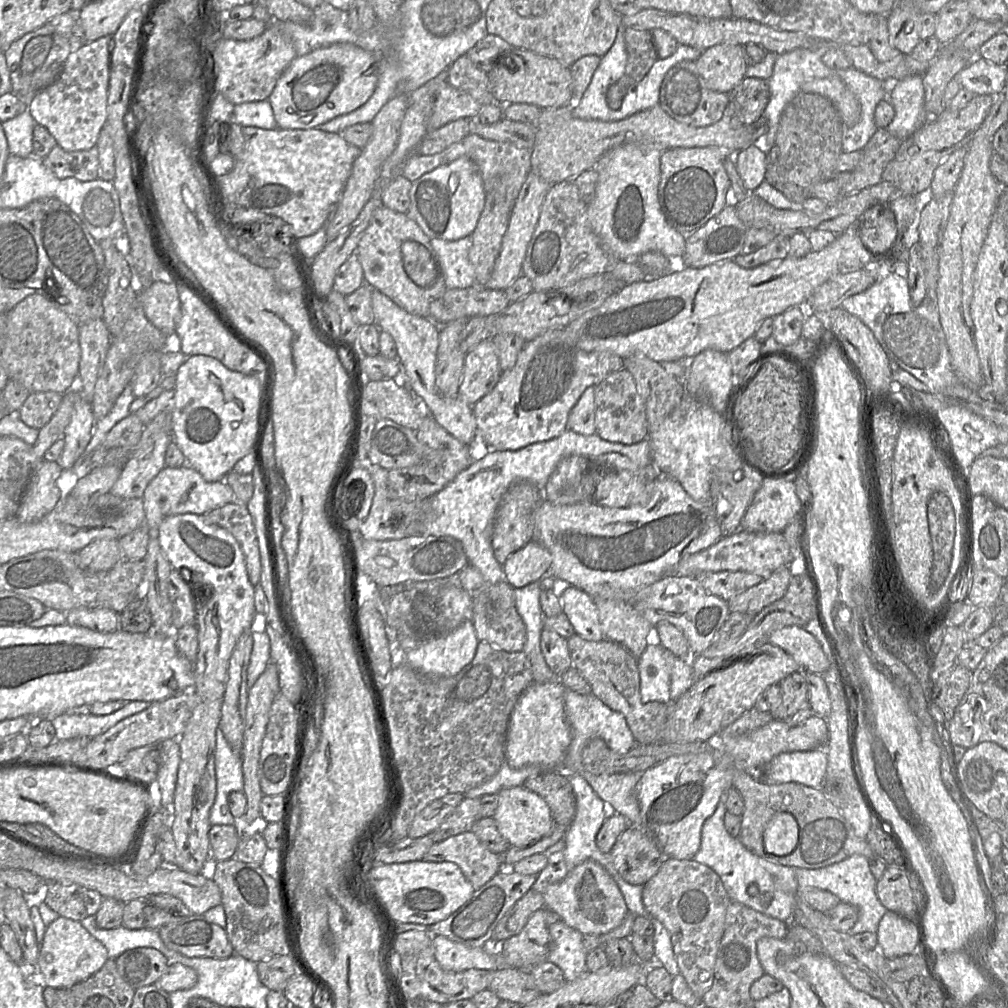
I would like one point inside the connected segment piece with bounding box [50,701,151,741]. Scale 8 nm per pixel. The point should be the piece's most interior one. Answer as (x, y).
(68, 726)

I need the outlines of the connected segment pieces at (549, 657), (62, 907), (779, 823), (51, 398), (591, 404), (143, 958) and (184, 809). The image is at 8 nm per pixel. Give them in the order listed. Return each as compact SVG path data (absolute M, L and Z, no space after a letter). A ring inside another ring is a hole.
M543 627L540 647L547 665L554 674L560 675L572 667L567 639L557 632Z
M48 883L45 903L61 917L81 921L87 917L82 898L82 886Z
M788 812L775 814L763 833L765 849L776 856L792 853L797 846L798 839L798 823L795 817Z
M54 391L31 393L17 411L17 417L28 427L40 430L57 411L62 396Z
M594 386L586 388L571 409L567 429L586 436L596 434Z
M134 948L115 959L118 973L134 990L153 985L166 972L169 962L154 948Z
M186 513L165 518L159 528L159 542L171 567L180 571L183 580L192 589L198 589L199 594L199 598L196 595L196 626L199 649L194 663L194 691L198 696L198 705L194 709L185 730L178 738L180 763L174 792L174 813L170 830L177 848L178 868L189 874L201 874L202 870L205 869L205 863L210 858L209 829L211 825L209 814L216 797L215 733L221 718L230 657L241 635L246 631L252 631L252 626L256 623L254 586L249 581L245 556L235 537L226 529L209 524L203 515Z

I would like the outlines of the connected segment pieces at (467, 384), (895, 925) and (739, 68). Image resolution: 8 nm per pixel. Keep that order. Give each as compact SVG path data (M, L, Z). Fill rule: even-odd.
M486 339L465 356L458 396L473 406L496 386L502 370L494 343Z
M888 910L876 933L878 949L886 959L912 954L918 948L914 923L898 913Z
M738 44L709 47L695 63L706 87L721 93L730 93L745 78L748 67L743 45Z

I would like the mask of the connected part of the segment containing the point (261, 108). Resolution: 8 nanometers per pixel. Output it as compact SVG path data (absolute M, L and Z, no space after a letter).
M268 99L235 105L233 115L234 122L242 127L253 126L267 130L278 128Z

